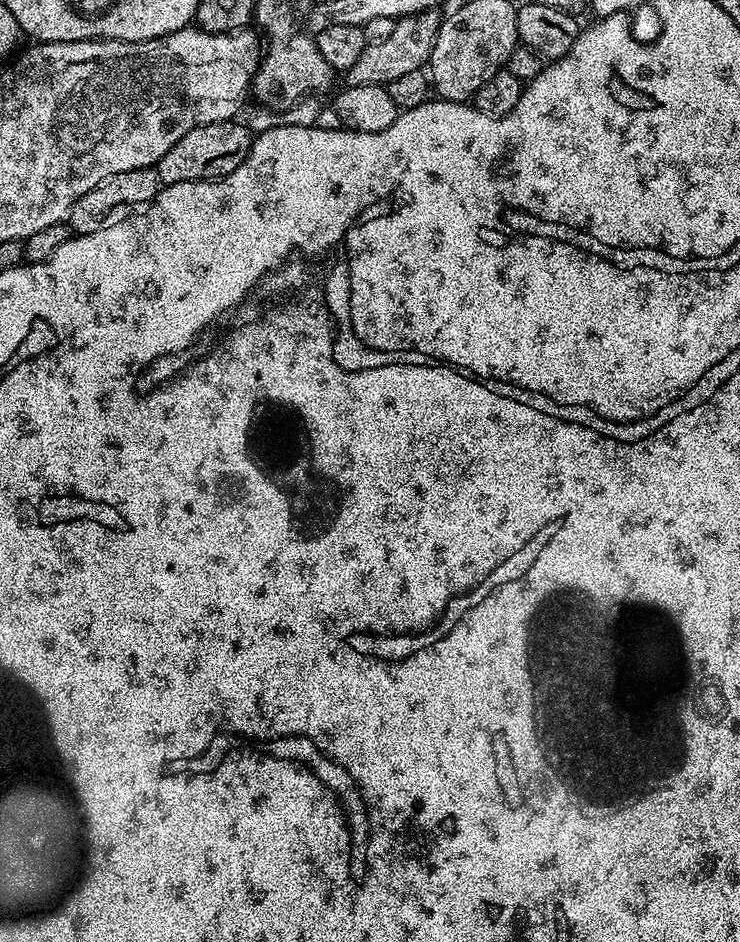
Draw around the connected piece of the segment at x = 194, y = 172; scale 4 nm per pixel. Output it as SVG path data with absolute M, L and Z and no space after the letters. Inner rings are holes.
M233 118L222 122L210 122L206 126L194 126L190 134L182 134L176 145L154 165L161 185L195 180L217 180L242 166L252 150L254 136L247 123Z

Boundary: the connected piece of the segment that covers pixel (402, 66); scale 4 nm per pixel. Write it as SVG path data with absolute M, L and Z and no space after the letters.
M429 10L413 16L399 17L394 26L394 34L390 34L390 38L383 42L369 44L364 48L362 58L358 58L358 62L354 62L354 66L343 73L343 83L347 86L387 86L402 74L423 69L434 50L434 42L440 29L442 16L438 13L439 11Z

